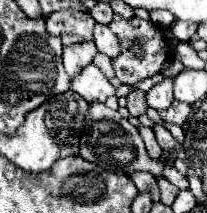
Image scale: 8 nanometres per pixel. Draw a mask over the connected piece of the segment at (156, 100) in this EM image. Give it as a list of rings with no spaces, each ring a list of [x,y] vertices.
[[[165,78],[161,84],[153,86],[147,92],[147,104],[153,110],[165,110],[173,102],[173,78]]]

